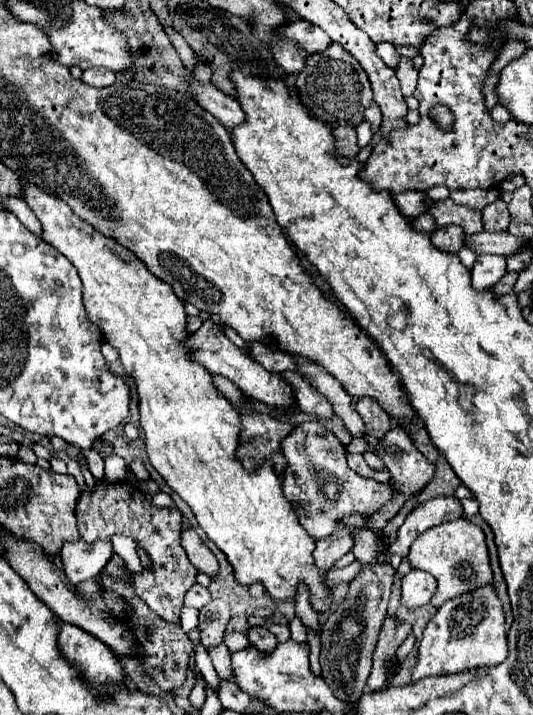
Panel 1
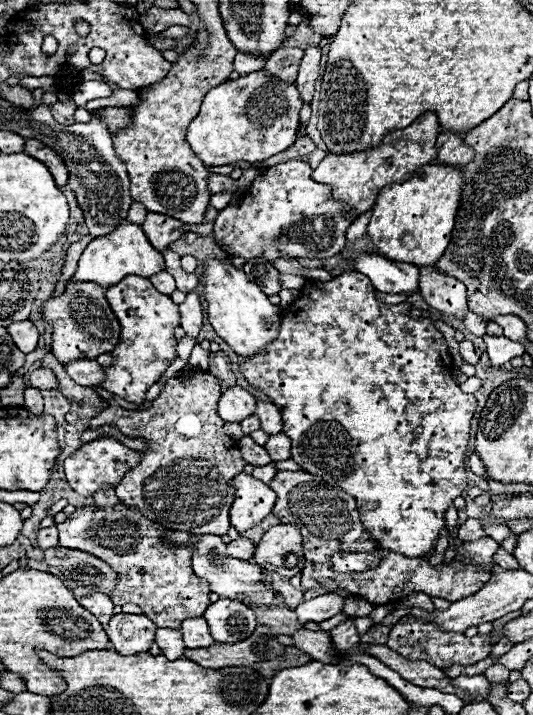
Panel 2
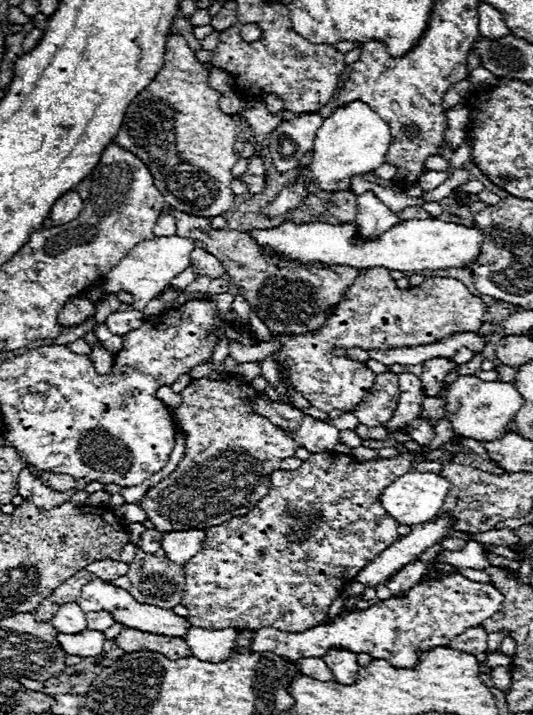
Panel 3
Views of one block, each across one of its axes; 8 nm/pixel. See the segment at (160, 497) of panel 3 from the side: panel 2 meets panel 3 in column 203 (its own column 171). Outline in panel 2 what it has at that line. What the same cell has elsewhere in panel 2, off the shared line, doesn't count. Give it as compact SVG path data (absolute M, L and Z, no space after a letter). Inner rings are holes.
M196 371L192 376L168 379L148 410L134 412L110 406L90 422L90 428L112 424L124 436L150 442L150 448L142 450L140 464L126 472L116 486L116 494L124 504L136 508L168 530L222 536L230 528L228 510L234 500L234 488L230 482L242 472L246 462L236 440L232 440L222 428L224 422L217 413L220 390L220 380L216 380L216 376ZM182 460L202 460L204 464L200 472L178 472L178 462Z

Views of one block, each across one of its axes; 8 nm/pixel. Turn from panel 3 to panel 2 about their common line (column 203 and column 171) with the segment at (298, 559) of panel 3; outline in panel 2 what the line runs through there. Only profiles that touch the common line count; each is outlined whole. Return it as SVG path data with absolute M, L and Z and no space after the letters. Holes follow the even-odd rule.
M118 504L116 508L124 510L114 510L114 508L80 508L76 510L66 522L58 524L60 532L60 546L62 548L72 548L72 550L84 550L104 562L108 562L116 572L118 572L118 588L110 594L112 602L122 606L122 604L136 604L144 610L144 614L158 626L158 628L180 628L180 622L188 616L202 616L204 610L208 608L210 600L210 588L208 582L198 578L192 572L192 562L190 556L192 552L186 548L174 548L168 546L164 540L164 528L160 524L154 524L146 516L142 516L136 508L128 508L126 504Z

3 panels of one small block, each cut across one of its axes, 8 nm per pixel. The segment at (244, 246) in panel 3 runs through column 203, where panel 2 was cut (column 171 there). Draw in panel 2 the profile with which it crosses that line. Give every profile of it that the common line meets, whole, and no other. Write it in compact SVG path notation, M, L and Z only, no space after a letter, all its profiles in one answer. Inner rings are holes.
M148 212L142 230L148 238L148 242L156 248L156 250L166 250L174 240L178 240L182 234L186 234L184 224L180 220L172 220L170 216L160 216L156 212Z

